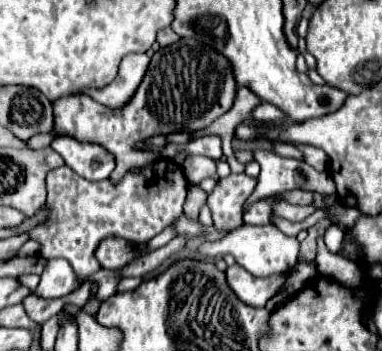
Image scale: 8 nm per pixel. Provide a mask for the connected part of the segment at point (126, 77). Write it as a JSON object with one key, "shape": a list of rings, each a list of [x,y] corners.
{"shape":[[[146,53],[142,55],[126,55],[120,63],[120,71],[116,75],[116,79],[106,85],[104,89],[96,89],[96,91],[88,91],[88,95],[112,109],[120,109],[128,103],[128,99],[132,99],[132,95],[136,93],[136,87],[140,85],[146,67],[150,63],[150,57]]]}

